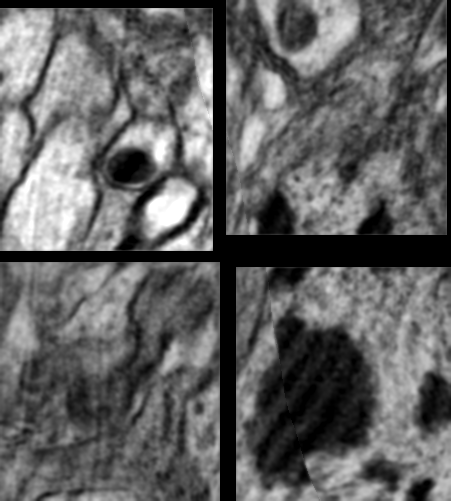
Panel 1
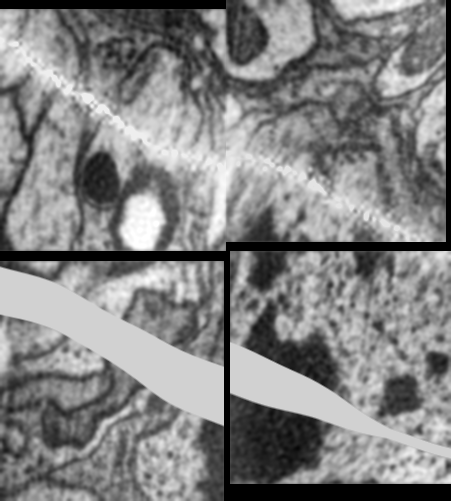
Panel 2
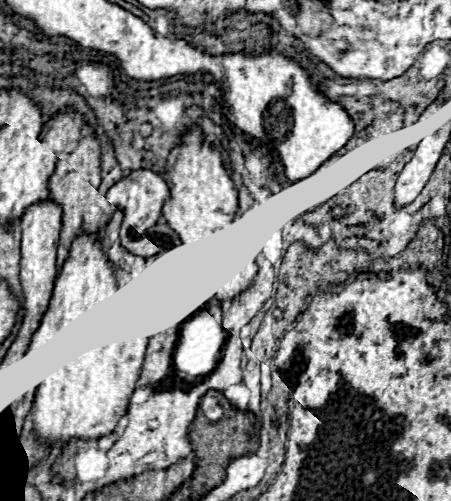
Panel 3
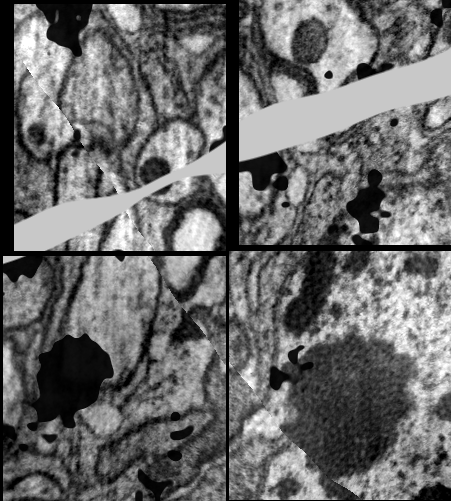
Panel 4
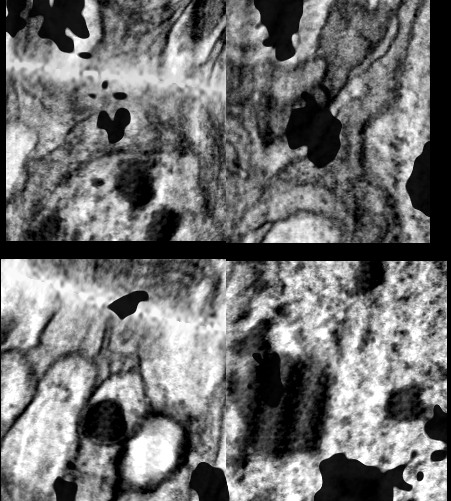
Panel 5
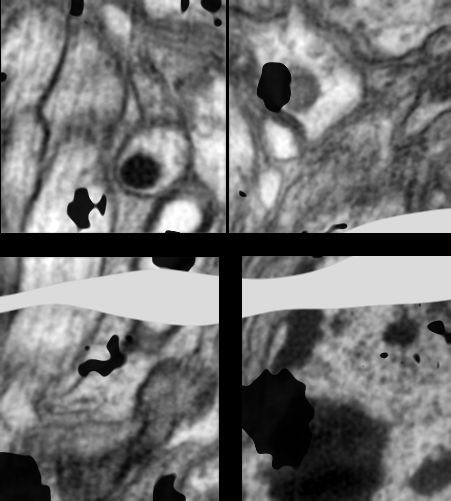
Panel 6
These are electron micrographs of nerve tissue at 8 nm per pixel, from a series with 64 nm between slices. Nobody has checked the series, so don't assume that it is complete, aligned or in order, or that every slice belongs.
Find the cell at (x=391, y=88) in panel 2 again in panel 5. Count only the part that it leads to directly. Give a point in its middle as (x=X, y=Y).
(x=191, y=39)

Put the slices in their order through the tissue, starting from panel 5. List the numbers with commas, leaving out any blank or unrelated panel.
5, 2, 1, 6, 4, 3

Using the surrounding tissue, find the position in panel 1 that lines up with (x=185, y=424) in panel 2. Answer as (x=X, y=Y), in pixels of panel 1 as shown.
(x=248, y=379)

